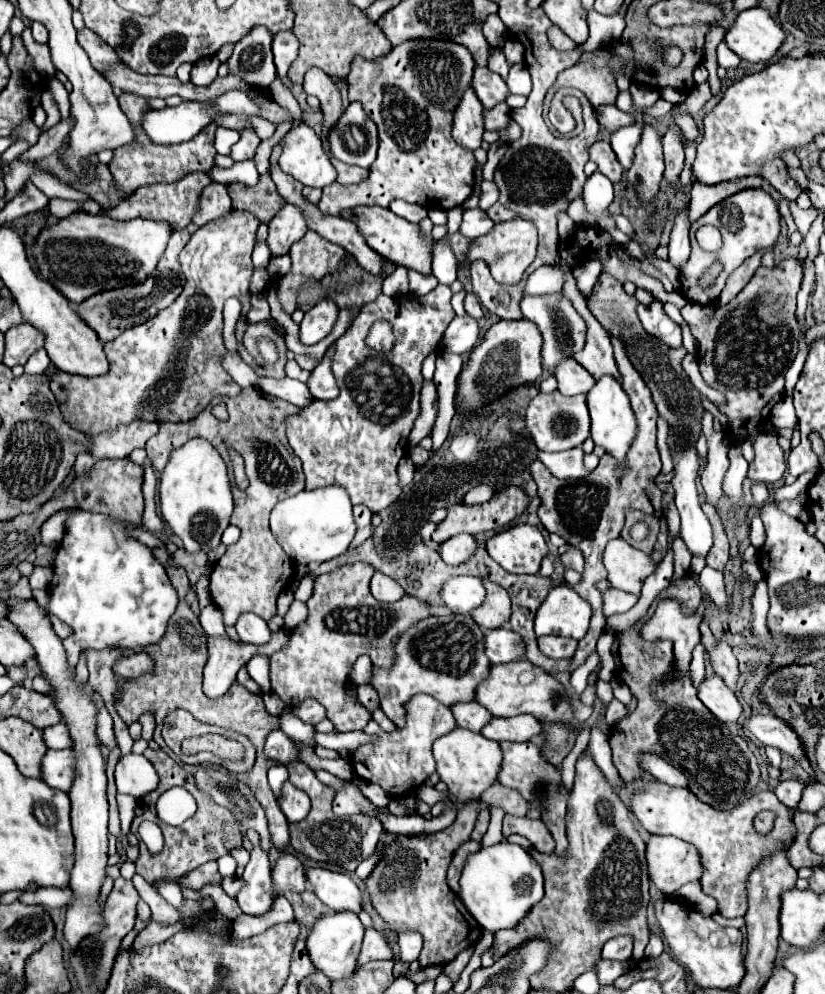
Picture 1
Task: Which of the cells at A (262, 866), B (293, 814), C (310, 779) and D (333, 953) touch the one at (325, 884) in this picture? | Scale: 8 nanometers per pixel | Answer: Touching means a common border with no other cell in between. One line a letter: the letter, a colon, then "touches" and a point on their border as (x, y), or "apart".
A: apart
B: apart
C: touches (344, 872)
D: touches (345, 911)

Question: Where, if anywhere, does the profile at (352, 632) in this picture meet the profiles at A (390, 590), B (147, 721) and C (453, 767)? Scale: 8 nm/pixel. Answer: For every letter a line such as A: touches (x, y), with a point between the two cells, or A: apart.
A: touches (376, 597)
B: apart
C: apart

